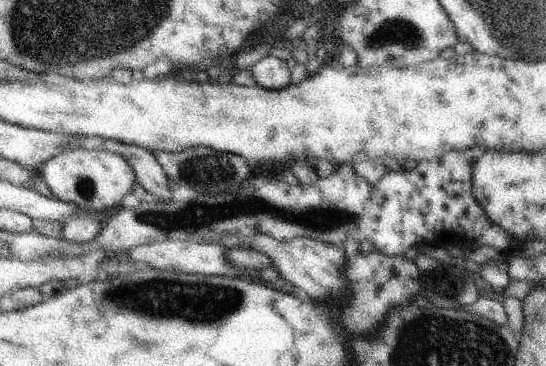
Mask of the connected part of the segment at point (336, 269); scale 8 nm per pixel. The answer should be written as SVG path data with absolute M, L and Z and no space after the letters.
M264 233L252 237L251 242L250 248L270 257L274 270L278 271L282 278L292 285L296 283L296 287L302 287L312 299L332 299L338 293L346 291L346 283L342 277L344 277L347 257L343 247L306 237L279 241Z

